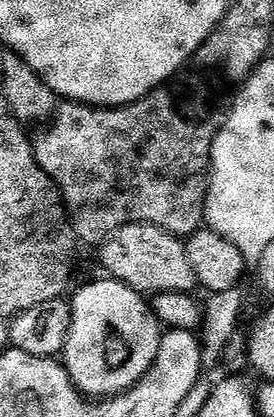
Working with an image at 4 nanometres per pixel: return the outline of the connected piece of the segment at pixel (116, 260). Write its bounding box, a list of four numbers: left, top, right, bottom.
[101,223,198,295]

